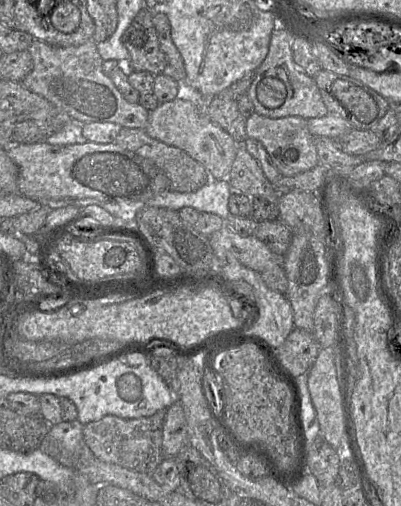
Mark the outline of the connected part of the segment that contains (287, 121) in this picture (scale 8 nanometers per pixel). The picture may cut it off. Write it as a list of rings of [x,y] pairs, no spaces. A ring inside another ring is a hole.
[[[254,112],[246,119],[246,135],[264,146],[273,165],[282,176],[294,176],[319,164],[315,137],[309,132],[307,120],[299,116],[271,119]]]

